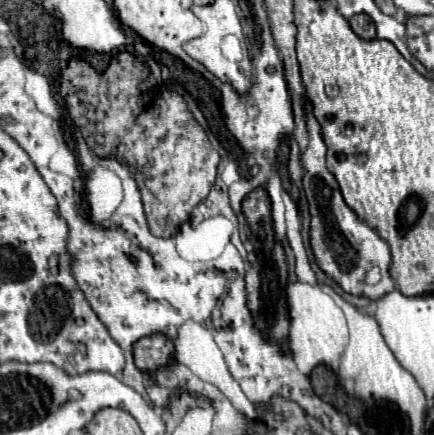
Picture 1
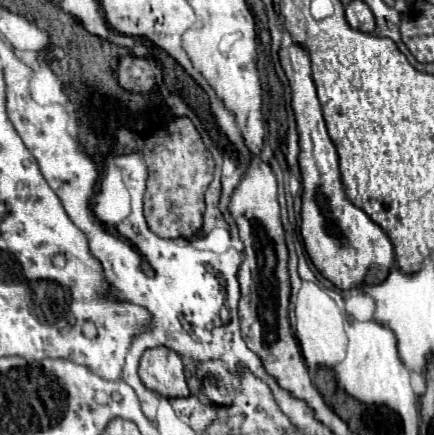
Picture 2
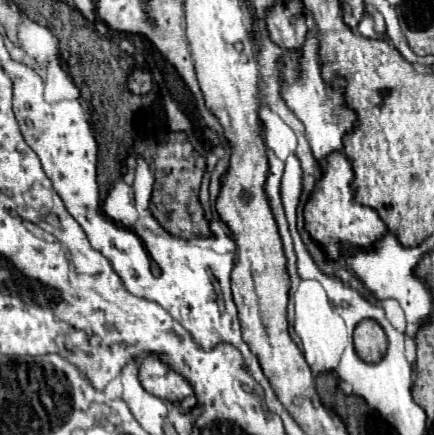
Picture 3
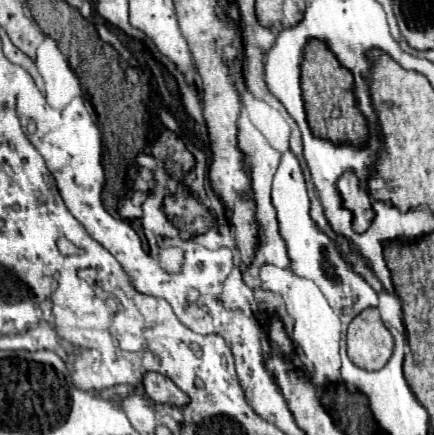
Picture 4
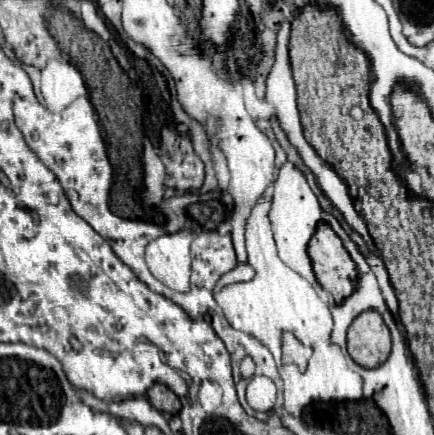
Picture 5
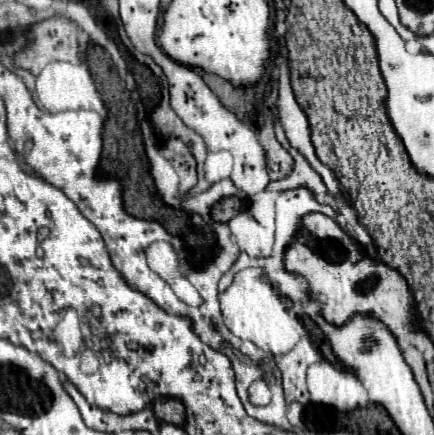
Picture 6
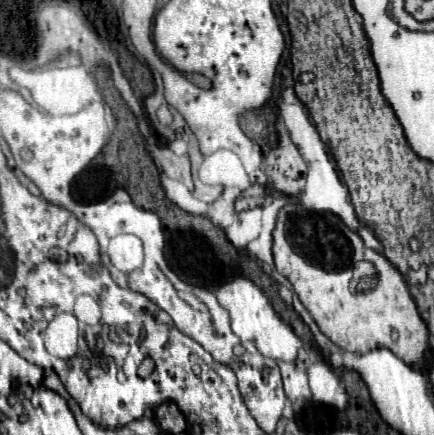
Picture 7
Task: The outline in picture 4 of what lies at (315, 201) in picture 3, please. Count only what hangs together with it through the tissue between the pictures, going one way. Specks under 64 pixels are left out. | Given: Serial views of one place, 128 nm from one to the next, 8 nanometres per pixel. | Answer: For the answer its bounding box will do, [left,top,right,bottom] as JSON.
[338,170,374,232]

